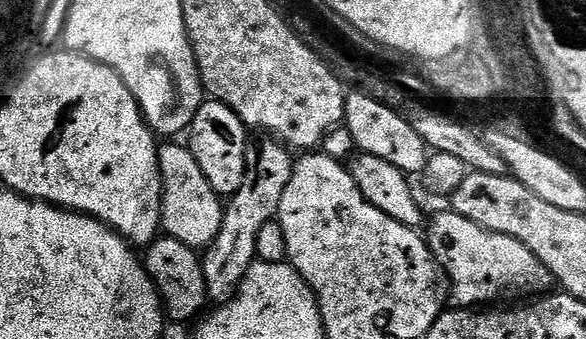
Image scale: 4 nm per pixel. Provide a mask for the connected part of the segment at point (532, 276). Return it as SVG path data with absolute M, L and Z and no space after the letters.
M453 211L438 213L431 219L428 244L444 277L450 280L450 297L454 300L451 302L458 307L482 307L487 303L501 302L498 301L501 297L526 299L531 295L545 294L555 284L551 273L522 243L506 235L488 231L484 227L472 223L472 219L464 219L464 215Z

